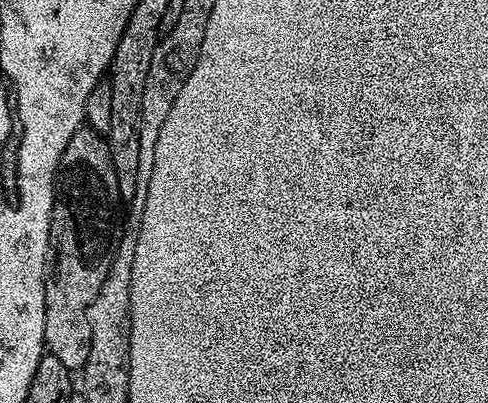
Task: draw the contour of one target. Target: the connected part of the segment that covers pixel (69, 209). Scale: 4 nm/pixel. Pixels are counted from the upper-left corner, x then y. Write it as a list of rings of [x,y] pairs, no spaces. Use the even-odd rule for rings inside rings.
[[[82,125],[74,133],[74,137],[70,137],[70,145],[66,145],[60,158],[56,204],[52,206],[54,270],[50,281],[44,284],[44,346],[47,354],[58,357],[58,361],[62,361],[62,365],[70,369],[83,368],[90,354],[91,321],[88,314],[110,273],[116,246],[122,236],[120,206],[122,200],[109,140],[101,132]]]

